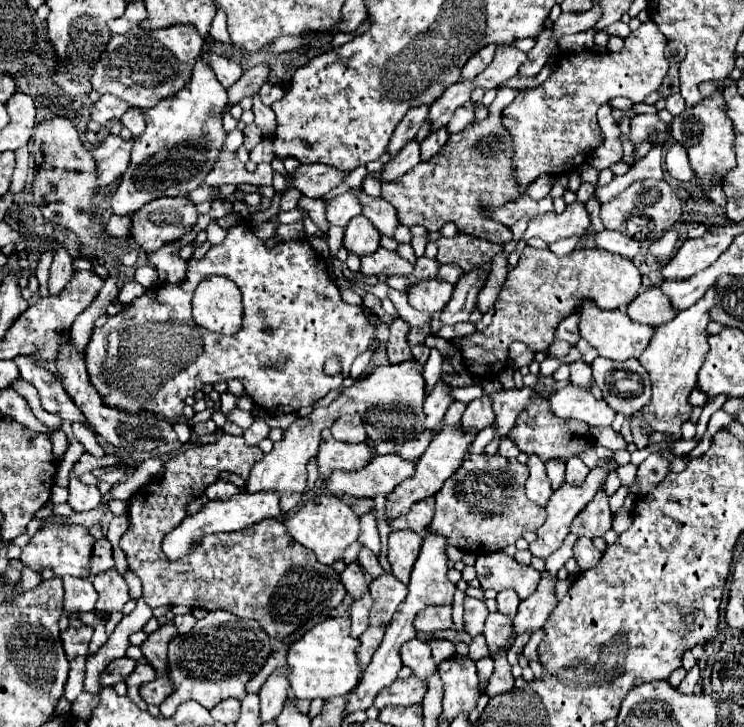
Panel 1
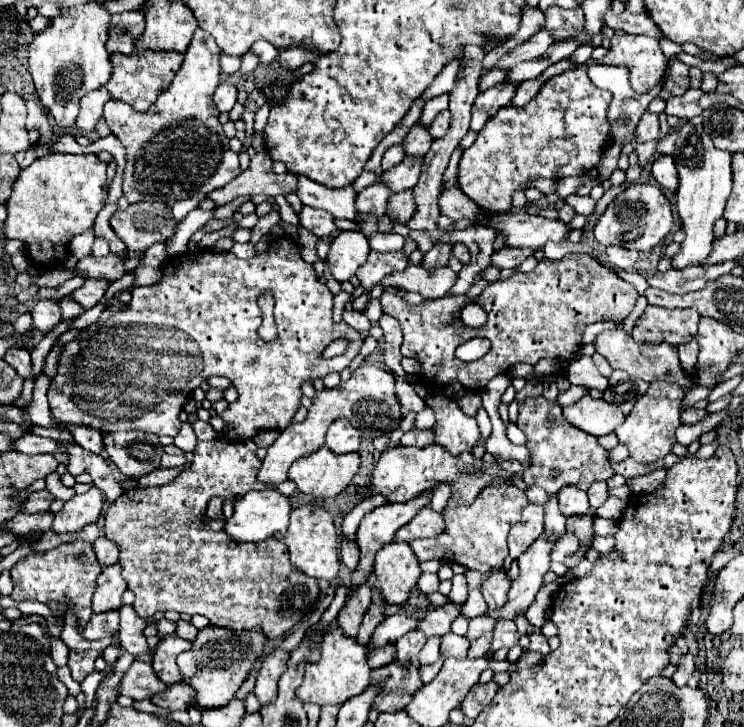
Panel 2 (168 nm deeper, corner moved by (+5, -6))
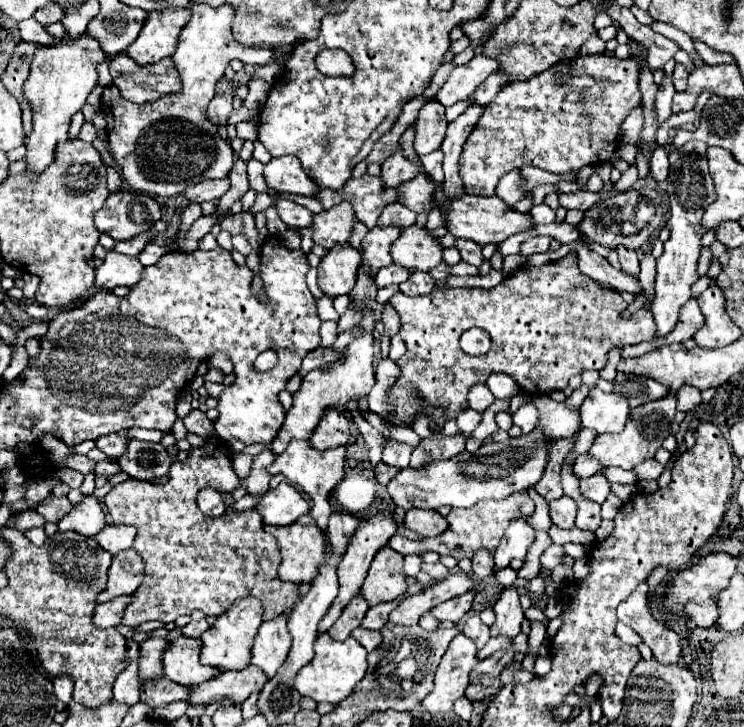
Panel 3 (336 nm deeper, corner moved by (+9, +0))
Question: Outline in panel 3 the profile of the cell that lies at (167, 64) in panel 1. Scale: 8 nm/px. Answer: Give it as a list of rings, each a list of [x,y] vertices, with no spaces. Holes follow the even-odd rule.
[[[118,53],[110,61],[110,75],[122,97],[132,103],[148,103],[156,97],[180,91],[180,79],[176,77],[172,57],[164,57],[152,65],[138,65],[126,53]]]

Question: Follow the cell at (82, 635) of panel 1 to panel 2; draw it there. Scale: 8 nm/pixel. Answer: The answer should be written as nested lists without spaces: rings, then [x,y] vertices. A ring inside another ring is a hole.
[[[118,611],[98,613],[92,615],[92,619],[84,627],[84,639],[102,639],[108,635],[114,635],[118,631]]]

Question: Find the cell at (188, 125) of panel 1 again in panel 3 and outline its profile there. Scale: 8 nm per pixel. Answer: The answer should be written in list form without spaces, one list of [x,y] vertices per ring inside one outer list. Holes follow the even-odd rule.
[[[192,5],[192,19],[180,31],[178,49],[172,61],[178,69],[182,91],[164,95],[156,101],[136,105],[124,97],[116,85],[104,87],[104,117],[108,123],[108,141],[112,155],[122,169],[124,183],[136,193],[154,197],[176,197],[186,187],[206,179],[228,177],[234,165],[232,147],[220,137],[214,123],[208,121],[204,107],[214,97],[214,85],[224,75],[232,59],[242,59],[246,65],[266,65],[272,59],[272,49],[258,45],[242,45],[232,37],[232,7]]]

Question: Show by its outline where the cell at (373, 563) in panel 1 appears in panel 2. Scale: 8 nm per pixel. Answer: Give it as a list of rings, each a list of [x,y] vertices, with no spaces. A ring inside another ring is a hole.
[[[342,539],[342,545],[340,545],[340,555],[342,555],[342,563],[354,571],[356,565],[358,565],[358,559],[360,559],[360,551],[358,551],[358,545],[354,541],[348,541],[348,539]]]

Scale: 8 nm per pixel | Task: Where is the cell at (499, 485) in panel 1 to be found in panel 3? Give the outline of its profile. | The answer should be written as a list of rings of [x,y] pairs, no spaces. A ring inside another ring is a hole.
[[[518,491],[510,497],[506,497],[502,503],[490,505],[490,509],[482,509],[482,511],[474,511],[474,509],[452,509],[448,513],[448,523],[450,527],[436,537],[428,537],[422,541],[412,541],[408,537],[402,535],[394,535],[390,539],[390,547],[402,555],[422,555],[424,551],[434,551],[440,555],[450,555],[454,559],[472,559],[476,551],[486,549],[488,553],[496,553],[496,547],[504,535],[506,525],[510,523],[512,517],[524,517],[524,515],[532,515],[534,513],[534,501],[528,497],[528,491]]]

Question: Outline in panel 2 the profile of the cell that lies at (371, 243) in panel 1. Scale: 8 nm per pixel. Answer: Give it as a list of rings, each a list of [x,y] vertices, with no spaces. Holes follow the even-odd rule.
[[[340,231],[340,235],[332,241],[326,257],[332,277],[338,283],[352,279],[356,275],[356,269],[364,265],[368,251],[370,245],[364,235],[358,231]]]

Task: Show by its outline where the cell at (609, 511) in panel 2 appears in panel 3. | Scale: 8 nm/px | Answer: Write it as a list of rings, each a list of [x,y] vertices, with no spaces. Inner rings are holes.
[[[562,495],[560,499],[550,501],[550,517],[552,517],[552,523],[556,523],[558,527],[572,527],[576,517],[574,499]]]

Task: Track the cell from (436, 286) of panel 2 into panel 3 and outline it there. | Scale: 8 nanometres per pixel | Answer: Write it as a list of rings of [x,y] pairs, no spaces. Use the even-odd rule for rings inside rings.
[[[412,225],[402,231],[398,241],[392,245],[390,255],[394,263],[404,269],[428,273],[442,261],[442,247],[424,227]]]

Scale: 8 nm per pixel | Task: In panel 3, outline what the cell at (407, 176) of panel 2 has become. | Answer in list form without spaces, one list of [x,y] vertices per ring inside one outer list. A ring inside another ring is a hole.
[[[362,175],[360,179],[350,179],[342,189],[332,191],[332,189],[320,189],[324,197],[320,203],[324,209],[330,209],[332,205],[338,205],[340,201],[352,201],[356,209],[358,221],[362,221],[366,227],[374,227],[378,215],[388,203],[398,201],[398,189],[396,187],[386,187],[382,177],[372,177],[372,175]]]

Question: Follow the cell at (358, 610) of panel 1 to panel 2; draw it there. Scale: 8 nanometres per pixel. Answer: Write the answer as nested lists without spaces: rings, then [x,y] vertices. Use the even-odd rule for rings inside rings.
[[[372,605],[372,607],[368,609],[368,613],[364,615],[364,621],[362,621],[362,625],[360,625],[360,631],[358,631],[356,641],[358,641],[360,645],[366,645],[366,643],[370,641],[372,633],[374,633],[374,629],[382,623],[384,617],[386,617],[386,615],[384,615],[384,609]]]

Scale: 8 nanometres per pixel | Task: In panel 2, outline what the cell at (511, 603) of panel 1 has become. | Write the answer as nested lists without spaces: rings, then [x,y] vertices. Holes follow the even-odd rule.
[[[502,571],[492,573],[482,581],[480,591],[482,591],[482,597],[488,603],[488,609],[500,609],[506,603],[508,587],[510,587],[510,577]]]

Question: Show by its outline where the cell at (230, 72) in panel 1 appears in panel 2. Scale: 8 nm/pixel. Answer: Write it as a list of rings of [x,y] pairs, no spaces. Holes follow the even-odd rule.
[[[220,83],[218,89],[216,89],[216,93],[214,93],[214,103],[216,103],[218,111],[222,111],[222,113],[232,111],[232,107],[234,107],[234,103],[236,103],[236,93],[238,93],[238,91],[236,91],[234,85]]]

